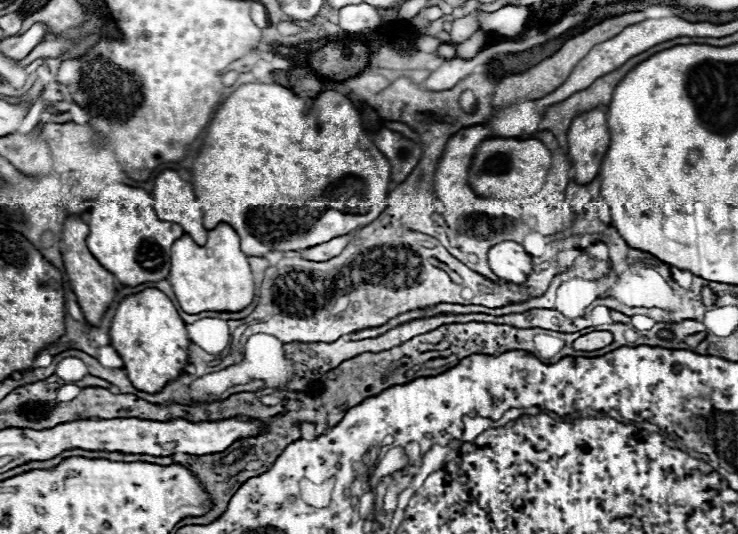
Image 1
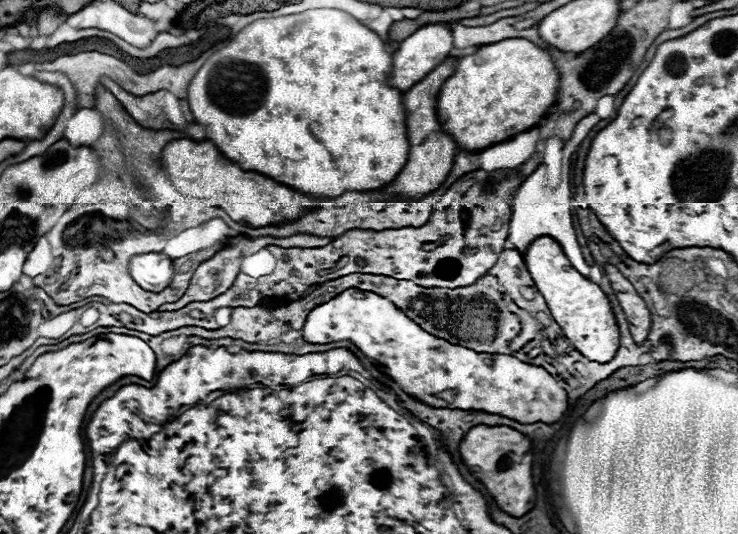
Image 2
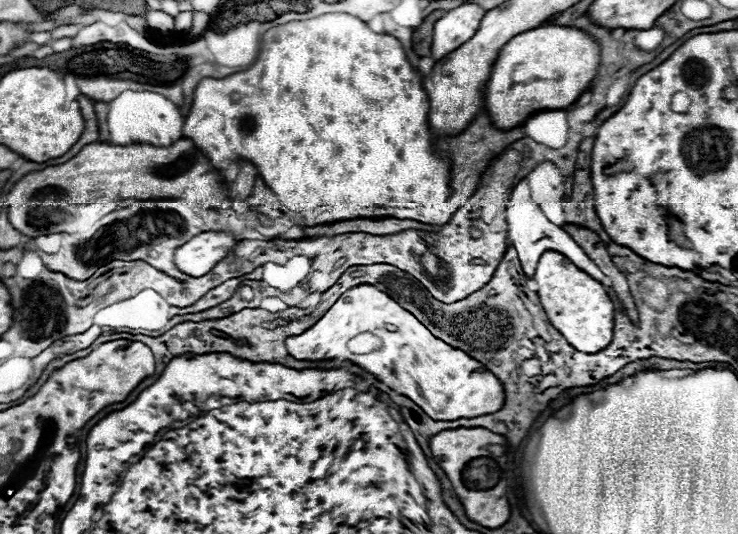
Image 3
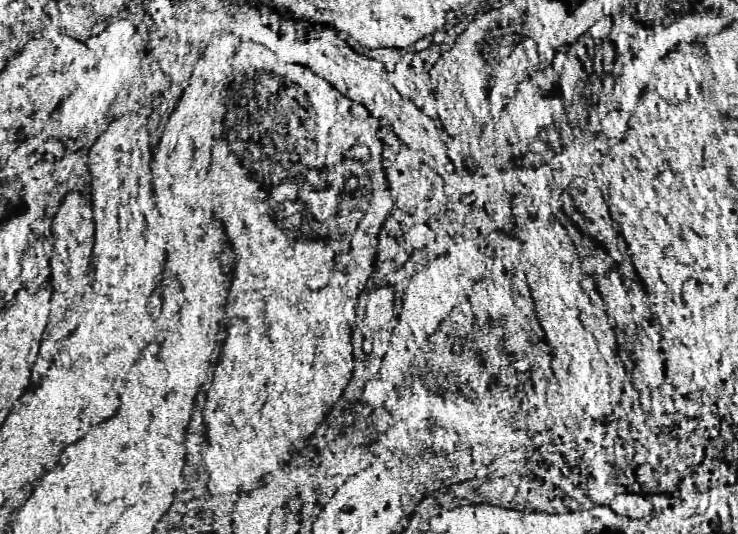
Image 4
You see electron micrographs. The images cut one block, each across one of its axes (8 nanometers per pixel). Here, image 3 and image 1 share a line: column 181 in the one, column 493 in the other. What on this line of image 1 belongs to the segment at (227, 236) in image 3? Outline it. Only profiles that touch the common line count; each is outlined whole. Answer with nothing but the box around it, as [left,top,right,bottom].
[488,240,532,284]

